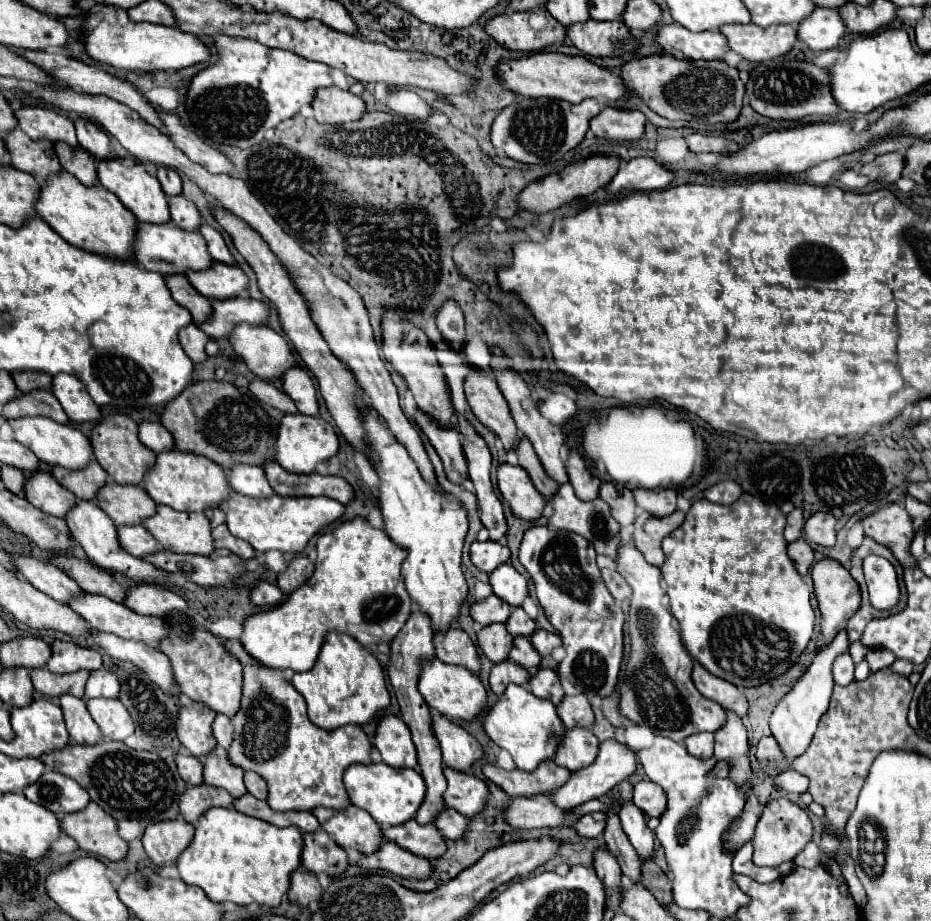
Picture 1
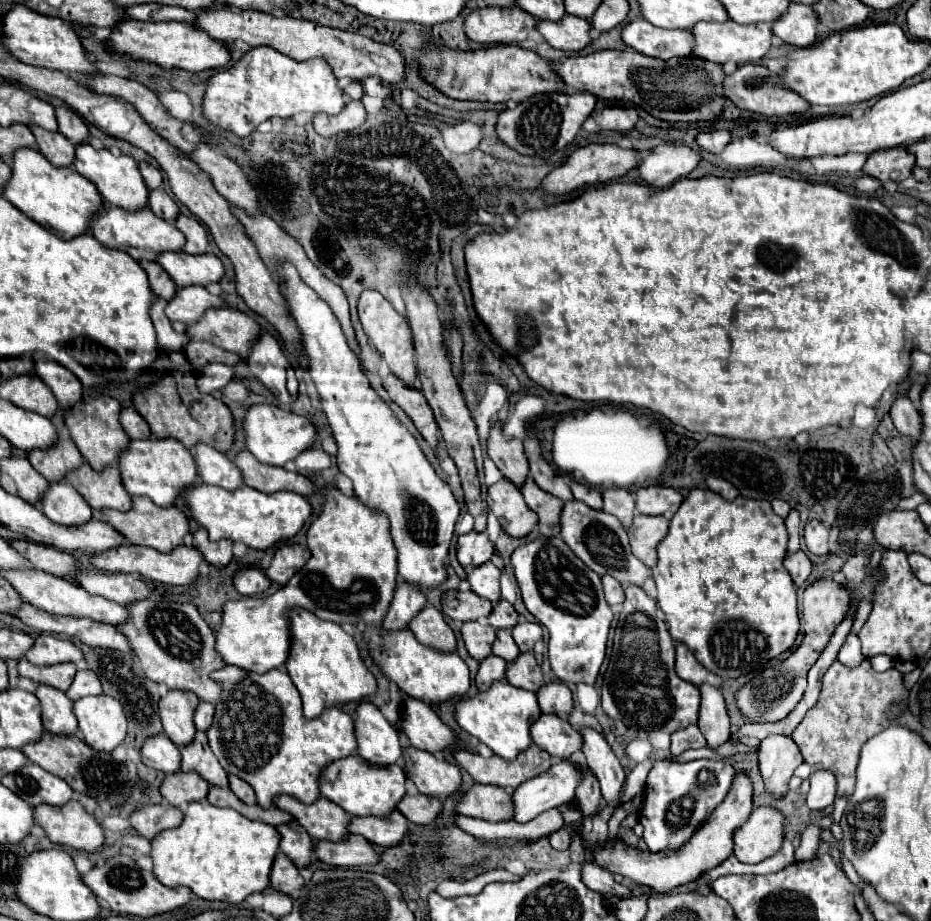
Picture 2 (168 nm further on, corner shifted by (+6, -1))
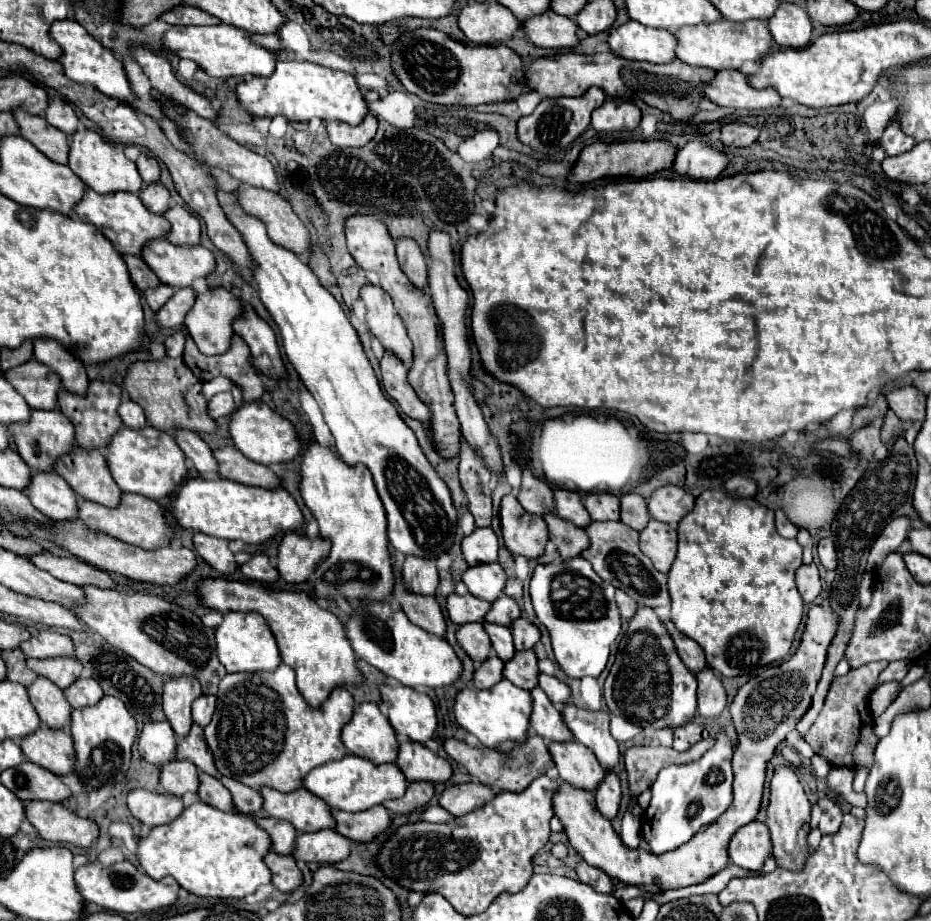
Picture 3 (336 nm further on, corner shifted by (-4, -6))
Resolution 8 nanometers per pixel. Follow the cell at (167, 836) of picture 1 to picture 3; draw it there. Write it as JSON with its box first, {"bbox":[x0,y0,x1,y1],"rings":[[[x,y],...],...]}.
{"bbox":[127,788,183,826],"rings":[[[135,788],[127,796],[129,812],[145,826],[163,826],[183,812],[183,800],[171,794],[157,794]]]}

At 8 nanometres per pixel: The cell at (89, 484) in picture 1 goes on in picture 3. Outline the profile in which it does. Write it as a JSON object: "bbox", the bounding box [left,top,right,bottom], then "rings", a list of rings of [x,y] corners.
{"bbox":[7,410,75,470],"rings":[[[33,410],[31,422],[27,422],[27,426],[7,426],[7,430],[17,444],[19,456],[31,470],[53,470],[55,458],[59,458],[59,454],[67,454],[75,440],[75,428],[61,410]]]}

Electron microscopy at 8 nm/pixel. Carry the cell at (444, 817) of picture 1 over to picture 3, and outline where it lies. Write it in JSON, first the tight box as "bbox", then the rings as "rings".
{"bbox":[383,782,433,814],"rings":[[[409,782],[407,786],[407,794],[403,794],[403,798],[391,800],[391,802],[383,802],[383,806],[387,810],[391,810],[393,814],[409,814],[413,810],[423,808],[431,798],[433,798],[433,784],[431,782]]]}

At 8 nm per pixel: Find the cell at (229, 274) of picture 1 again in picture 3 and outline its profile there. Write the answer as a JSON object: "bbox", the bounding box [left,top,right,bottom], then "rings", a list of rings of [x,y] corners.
{"bbox":[143,238,215,288],"rings":[[[165,238],[145,242],[143,262],[155,270],[163,284],[187,288],[195,278],[205,278],[215,268],[213,252],[203,246],[175,246]]]}

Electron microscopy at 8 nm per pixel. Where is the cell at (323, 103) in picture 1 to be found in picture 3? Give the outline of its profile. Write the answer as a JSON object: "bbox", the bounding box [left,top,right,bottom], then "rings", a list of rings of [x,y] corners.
{"bbox":[327,116,377,148],"rings":[[[367,116],[363,124],[359,126],[349,126],[345,122],[329,122],[327,124],[327,132],[329,138],[335,146],[339,148],[347,148],[347,146],[355,146],[361,148],[365,146],[377,132],[377,118],[375,116]]]}

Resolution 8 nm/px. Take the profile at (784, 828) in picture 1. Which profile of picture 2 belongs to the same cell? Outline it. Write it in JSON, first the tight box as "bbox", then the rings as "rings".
{"bbox":[733,805,785,863],"rings":[[[769,805],[753,809],[749,821],[737,829],[733,855],[741,863],[759,863],[775,855],[785,841],[785,815]]]}

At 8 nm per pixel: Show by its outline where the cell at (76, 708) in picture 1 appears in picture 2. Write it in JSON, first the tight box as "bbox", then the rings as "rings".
{"bbox":[37,685,77,735],"rings":[[[39,685],[37,699],[41,701],[41,715],[45,731],[53,735],[75,735],[77,733],[77,717],[73,717],[73,701],[53,687]]]}

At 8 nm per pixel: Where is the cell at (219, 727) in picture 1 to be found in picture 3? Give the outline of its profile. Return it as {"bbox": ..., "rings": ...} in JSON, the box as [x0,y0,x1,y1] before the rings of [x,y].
{"bbox":[193,694,215,726],"rings":[[[201,694],[199,698],[195,698],[193,702],[193,722],[197,722],[199,726],[207,726],[211,722],[215,710],[215,696],[213,694]]]}

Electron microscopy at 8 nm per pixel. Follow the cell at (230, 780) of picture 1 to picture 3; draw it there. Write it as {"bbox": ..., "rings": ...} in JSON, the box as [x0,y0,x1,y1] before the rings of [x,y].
{"bbox":[175,724,219,776],"rings":[[[193,724],[187,738],[177,740],[177,750],[175,750],[175,758],[179,760],[189,760],[193,762],[199,770],[211,774],[211,776],[219,776],[217,768],[213,764],[213,756],[207,750],[205,738],[203,738],[203,728]]]}

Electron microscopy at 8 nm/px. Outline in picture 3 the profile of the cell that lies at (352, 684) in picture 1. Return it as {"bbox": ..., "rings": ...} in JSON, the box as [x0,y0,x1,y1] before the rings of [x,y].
{"bbox":[197,578,363,708],"rings":[[[203,578],[197,586],[197,594],[201,606],[211,610],[261,614],[273,630],[281,660],[295,670],[297,688],[313,708],[321,706],[333,688],[343,686],[345,682],[359,684],[363,680],[355,666],[355,652],[345,638],[343,624],[329,610],[321,610],[309,594],[273,590],[259,582],[237,582],[225,578]]]}

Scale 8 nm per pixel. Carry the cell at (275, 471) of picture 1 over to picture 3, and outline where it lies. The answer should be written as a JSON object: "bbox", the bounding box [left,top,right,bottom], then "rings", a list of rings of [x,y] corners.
{"bbox":[213,446,281,488],"rings":[[[233,446],[213,448],[213,456],[217,460],[219,474],[223,478],[229,478],[229,480],[235,480],[241,484],[249,484],[249,486],[261,486],[261,488],[281,486],[281,480],[267,466],[245,458]]]}

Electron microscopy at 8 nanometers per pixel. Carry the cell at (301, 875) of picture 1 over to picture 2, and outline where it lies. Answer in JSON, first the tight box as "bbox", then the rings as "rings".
{"bbox":[271,853,303,895],"rings":[[[277,853],[277,859],[271,869],[271,887],[279,893],[291,895],[295,889],[303,887],[303,877],[299,875],[299,869],[285,857],[283,853]]]}

